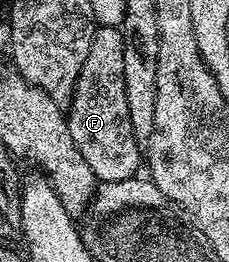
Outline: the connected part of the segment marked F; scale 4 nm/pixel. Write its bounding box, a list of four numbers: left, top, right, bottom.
[66,25,142,182]

